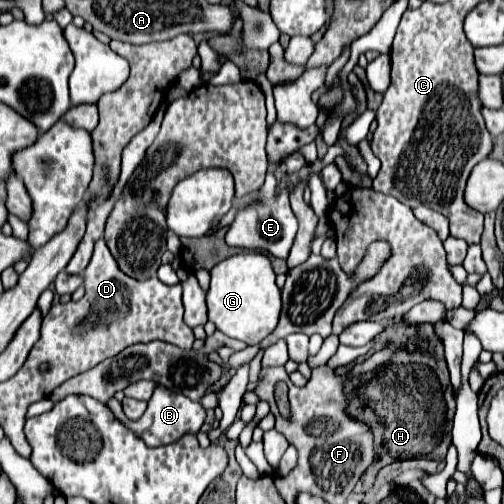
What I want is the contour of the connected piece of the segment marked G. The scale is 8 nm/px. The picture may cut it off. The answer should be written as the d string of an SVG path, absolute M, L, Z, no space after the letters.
M239 253L223 259L211 271L207 289L207 315L219 331L225 335L245 341L247 345L259 345L279 321L281 313L281 291L275 285L275 273L269 259L259 253Z

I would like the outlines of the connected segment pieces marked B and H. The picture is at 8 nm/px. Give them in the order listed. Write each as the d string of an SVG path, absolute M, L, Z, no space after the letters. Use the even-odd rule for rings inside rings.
M155 387L151 399L147 401L147 411L143 413L143 417L139 421L129 421L121 411L119 401L115 401L115 399L107 401L107 407L113 411L113 415L117 419L123 421L123 425L133 429L149 447L169 445L169 443L175 443L185 433L197 433L205 421L205 409L197 401L191 401L185 395L179 395L175 391L167 391L167 387Z
M391 321L391 325L379 337L375 337L374 342L374 346L368 353L346 366L335 369L335 373L339 377L345 377L356 364L367 360L386 343L397 345L395 355L391 357L391 363L387 363L387 367L379 369L369 379L363 375L361 379L354 378L344 383L344 391L349 394L349 401L356 397L357 408L363 409L363 411L371 409L373 419L375 419L375 421L371 421L367 417L365 421L373 429L377 459L355 485L355 491L360 493L370 489L380 469L393 463L393 461L413 459L413 457L443 461L449 445L451 445L451 427L453 427L453 415L455 415L455 395L453 395L453 387L449 383L444 347L433 333L432 323L424 323L415 329L411 329L407 325L401 325L401 323L397 325L397 321ZM413 335L421 335L423 339L431 341L433 353L417 353L417 351L409 353L405 349L405 345L407 345L409 337L413 337Z

